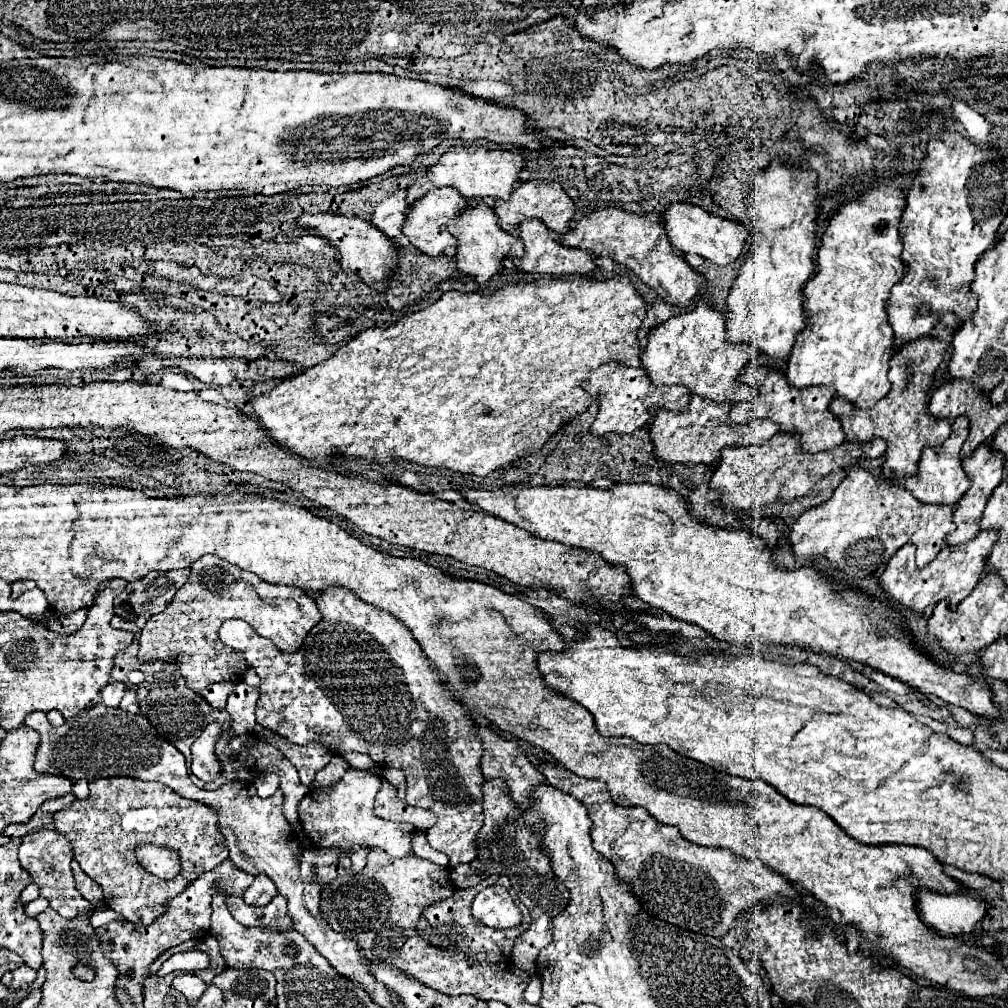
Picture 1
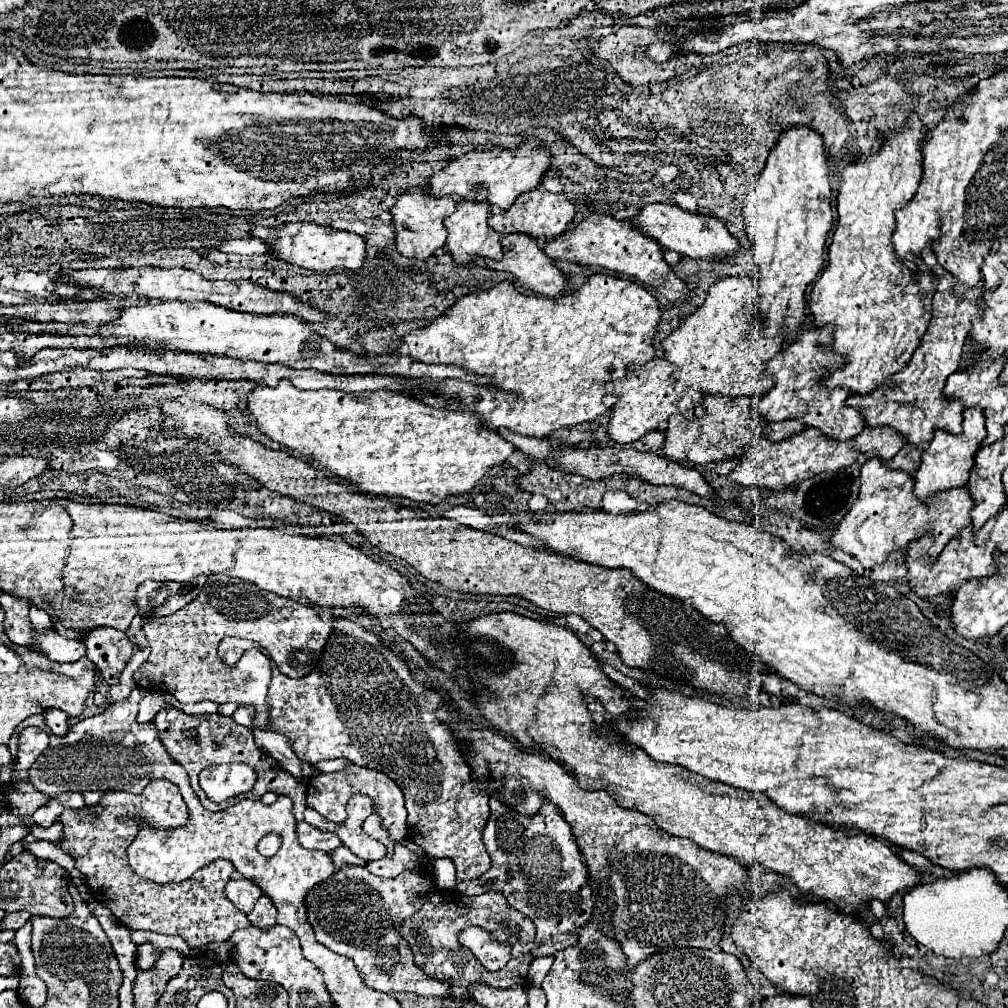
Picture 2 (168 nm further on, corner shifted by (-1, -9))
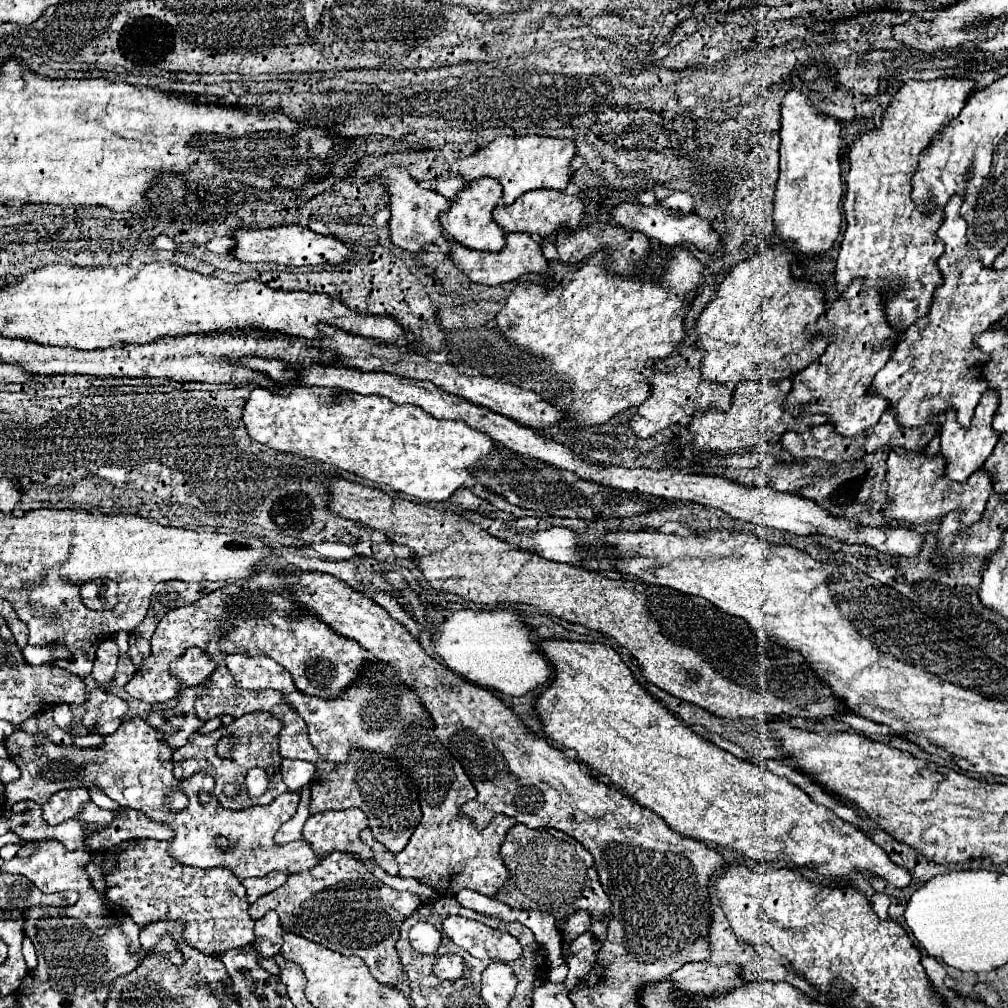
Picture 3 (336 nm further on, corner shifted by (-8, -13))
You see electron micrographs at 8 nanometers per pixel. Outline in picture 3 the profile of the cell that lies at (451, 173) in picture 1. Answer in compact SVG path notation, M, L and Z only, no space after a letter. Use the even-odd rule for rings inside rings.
M520 136L520 138L496 138L476 154L454 162L450 172L460 176L464 184L476 182L478 178L494 178L502 184L504 204L514 204L522 194L536 188L564 190L570 182L570 162L574 158L574 140L548 138L548 136Z

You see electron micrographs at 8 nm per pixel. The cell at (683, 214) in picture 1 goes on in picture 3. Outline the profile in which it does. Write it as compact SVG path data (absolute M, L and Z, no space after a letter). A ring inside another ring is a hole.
M620 204L618 208L614 208L612 218L618 226L624 226L630 232L642 232L648 238L654 238L656 242L660 242L662 246L684 246L684 244L692 244L698 250L706 252L706 254L714 254L720 246L720 236L716 234L716 230L712 228L710 220L700 218L698 214L684 214L672 208L666 208L662 204L654 204L654 206L642 206L642 204Z

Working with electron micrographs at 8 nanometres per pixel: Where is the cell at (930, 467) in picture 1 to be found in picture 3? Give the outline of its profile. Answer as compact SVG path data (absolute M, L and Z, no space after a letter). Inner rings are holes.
M986 390L980 398L980 404L974 410L972 416L972 424L970 428L962 428L956 422L956 414L952 414L952 410L946 414L944 424L940 426L940 456L944 458L944 476L948 480L954 482L968 482L968 478L982 468L982 464L986 462L986 458L992 454L996 442L998 442L998 434L992 430L992 418L998 406L998 398L996 394L992 394L990 390Z

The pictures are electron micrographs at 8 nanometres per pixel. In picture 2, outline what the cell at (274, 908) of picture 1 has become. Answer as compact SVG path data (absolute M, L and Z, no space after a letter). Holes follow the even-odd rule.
M153 780L139 796L107 792L101 798L95 816L81 816L77 810L65 810L61 818L65 822L65 838L59 848L75 858L75 864L85 876L95 900L107 906L127 928L181 936L191 948L199 948L211 942L225 942L237 928L251 926L247 916L225 896L225 884L235 872L229 860L211 862L179 884L157 884L140 878L131 870L127 848L137 836L141 822L159 828L177 828L187 824L187 806L181 792L171 782Z

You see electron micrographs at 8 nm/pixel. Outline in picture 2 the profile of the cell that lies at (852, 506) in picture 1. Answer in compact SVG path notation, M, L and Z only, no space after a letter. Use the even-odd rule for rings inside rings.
M869 458L861 468L859 498L855 500L855 504L851 506L851 510L847 512L843 522L833 530L831 542L835 548L841 548L843 552L855 556L865 568L871 568L875 564L885 562L889 552L899 550L899 548L907 548L909 542L921 538L923 534L931 534L935 538L935 546L929 550L929 556L935 560L941 554L943 546L951 538L955 538L963 526L971 524L971 516L969 516L971 508L973 508L973 496L969 494L967 486L963 486L961 490L945 490L945 494L937 494L937 498L933 498L933 502L921 502L913 494L913 476L911 474L901 472L901 470L891 470L883 462L879 462L877 458Z

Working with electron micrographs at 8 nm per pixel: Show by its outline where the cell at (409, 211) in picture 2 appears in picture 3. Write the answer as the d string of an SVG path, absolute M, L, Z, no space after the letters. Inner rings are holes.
M388 168L388 170L382 170L378 180L382 184L386 184L386 192L390 196L390 240L394 246L402 248L402 250L408 250L408 252L424 252L428 244L434 244L444 228L440 226L440 212L448 210L450 206L450 200L444 198L442 194L434 192L434 190L424 190L420 188L412 178L410 174L404 170L404 168Z

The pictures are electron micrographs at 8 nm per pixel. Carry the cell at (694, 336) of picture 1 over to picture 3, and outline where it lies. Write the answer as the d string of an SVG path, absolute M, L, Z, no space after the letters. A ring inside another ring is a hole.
M766 246L754 258L738 264L720 284L716 298L696 320L696 350L702 354L700 372L704 380L734 386L748 380L782 380L804 370L816 360L828 338L812 338L812 324L824 314L824 288L812 280L794 280L790 262L794 254L782 246Z

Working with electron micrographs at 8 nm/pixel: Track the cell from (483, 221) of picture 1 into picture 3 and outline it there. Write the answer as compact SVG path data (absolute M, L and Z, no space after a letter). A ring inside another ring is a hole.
M478 180L472 182L468 186L464 186L460 190L460 194L456 196L456 200L452 200L450 208L440 214L440 224L442 228L450 234L450 238L466 248L472 250L488 250L488 252L500 252L500 246L504 246L504 230L500 230L500 226L496 226L494 218L492 218L492 210L496 208L498 200L502 196L502 186L496 180ZM486 182L488 190L482 190L482 184ZM492 184L492 186L490 186Z

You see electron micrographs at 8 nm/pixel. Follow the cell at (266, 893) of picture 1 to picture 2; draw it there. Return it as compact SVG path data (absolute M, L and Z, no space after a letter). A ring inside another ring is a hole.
M261 896L261 898L257 900L253 912L247 914L247 918L249 918L249 922L251 922L253 926L257 926L257 928L261 928L261 930L269 930L269 928L275 926L275 914L277 914L277 910L275 910L273 902L271 902L269 898Z

